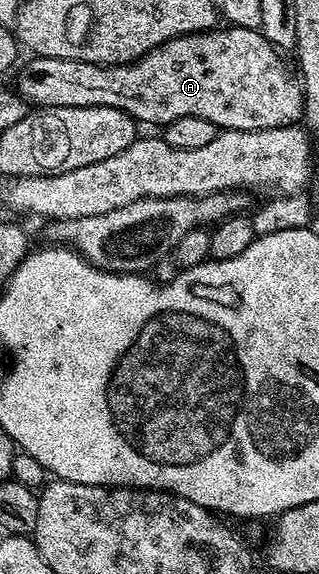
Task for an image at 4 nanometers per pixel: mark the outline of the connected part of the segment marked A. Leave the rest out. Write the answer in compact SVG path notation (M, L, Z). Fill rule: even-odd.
M236 25L216 27L206 33L174 37L127 65L98 65L77 59L32 56L31 62L19 73L17 92L35 107L113 107L117 111L125 111L136 122L143 124L144 121L156 127L185 115L197 115L197 119L209 119L220 130L272 129L294 125L303 115L300 78L292 70L291 74L279 57L282 57L280 50L271 45L259 29L242 29Z

